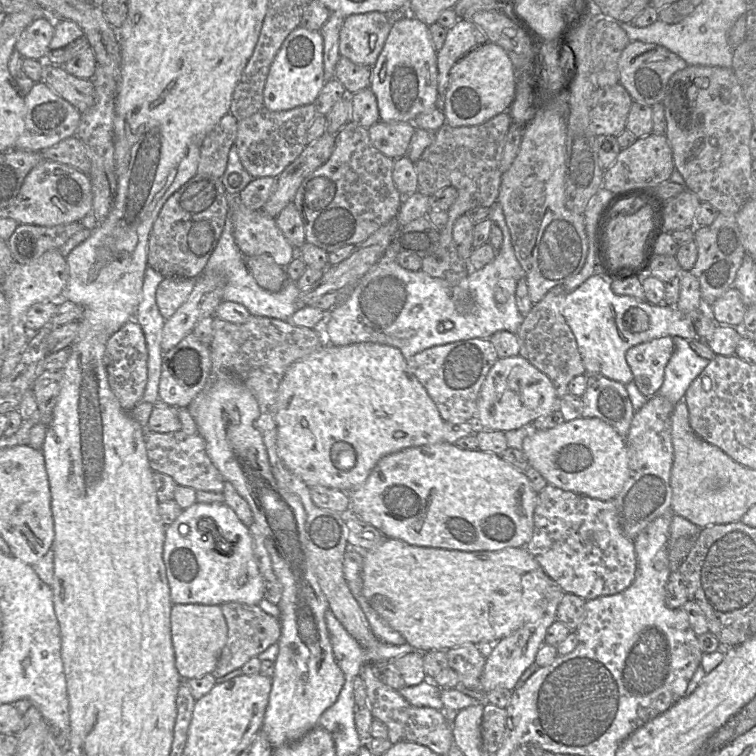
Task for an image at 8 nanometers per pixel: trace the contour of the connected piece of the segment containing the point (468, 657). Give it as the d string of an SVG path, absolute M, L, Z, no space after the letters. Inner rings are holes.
M465 643L462 646L446 651L449 668L459 675L460 683L471 690L480 689L480 677L482 675L486 657L484 657L476 645Z

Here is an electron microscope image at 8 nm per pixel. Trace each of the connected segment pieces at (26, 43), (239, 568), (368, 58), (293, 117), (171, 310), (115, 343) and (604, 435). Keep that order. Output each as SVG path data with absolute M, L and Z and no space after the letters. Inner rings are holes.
M39 16L18 37L15 43L23 58L45 61L49 43L54 34L54 20Z
M196 502L183 509L177 519L165 530L163 561L174 604L222 605L227 602L242 602L258 605L264 598L264 579L254 555L253 537L250 528L238 518L225 502ZM186 524L189 532L182 535L179 526Z
M378 11L345 17L340 31L339 51L355 64L373 67L392 26L390 14Z
M314 104L285 111L270 111L263 107L252 116L239 120L234 144L244 169L254 179L277 178L306 147L307 130L317 114Z
M166 277L159 284L156 293L158 308L168 320L186 302L195 286L195 279Z
M136 319L127 322L107 342L104 364L109 385L126 411L133 410L141 401L148 380L148 348L144 332Z
M579 417L554 428L536 430L523 441L530 466L553 486L600 500L613 500L622 490L629 464L626 438L597 417Z

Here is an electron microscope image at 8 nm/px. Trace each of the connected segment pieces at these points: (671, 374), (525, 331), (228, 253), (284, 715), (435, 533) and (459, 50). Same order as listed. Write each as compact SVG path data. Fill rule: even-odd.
M671 336L674 351L664 370L664 381L658 393L673 404L684 399L692 381L705 369L709 360L699 356L688 340Z
M563 286L552 288L539 302L533 304L516 333L520 356L549 377L559 399L569 393L568 384L573 378L586 374L576 338L561 313L561 303L569 292L572 291L566 291Z
M230 205L220 239L204 271L205 273L216 273L223 276L225 280L223 301L240 303L254 316L264 316L287 321L296 310L303 307L298 299L300 290L296 286L296 282L286 279L282 289L275 293L269 292L257 284L245 265L243 254L235 243L233 223L230 217Z
M215 380L197 394L188 409L197 425L198 434L206 441L206 450L213 464L225 481L229 481L250 505L254 523L270 554L274 573L282 584L282 596L277 604L280 608L281 623L279 651L274 661L272 687L261 727L275 749L299 740L316 727L320 715L335 703L345 683L344 673L333 654L325 621L328 602L307 556L306 512L300 498L280 487L272 473L262 434L257 426L260 415L258 402L248 387L234 380Z
M448 442L409 447L382 457L367 479L348 493L350 514L370 523L386 537L401 539L411 545L462 551L497 551L508 547L526 547L533 535L533 515L538 496L525 473L503 460L499 455L481 450L464 450L454 443Z
M458 19L447 30L443 47L437 52L438 96L436 107L442 111L452 66L472 49L487 43L488 37L472 20Z

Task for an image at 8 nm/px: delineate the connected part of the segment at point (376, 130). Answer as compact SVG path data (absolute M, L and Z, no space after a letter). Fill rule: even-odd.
M379 120L367 130L372 145L385 156L396 160L406 156L415 129L413 121L385 123Z

